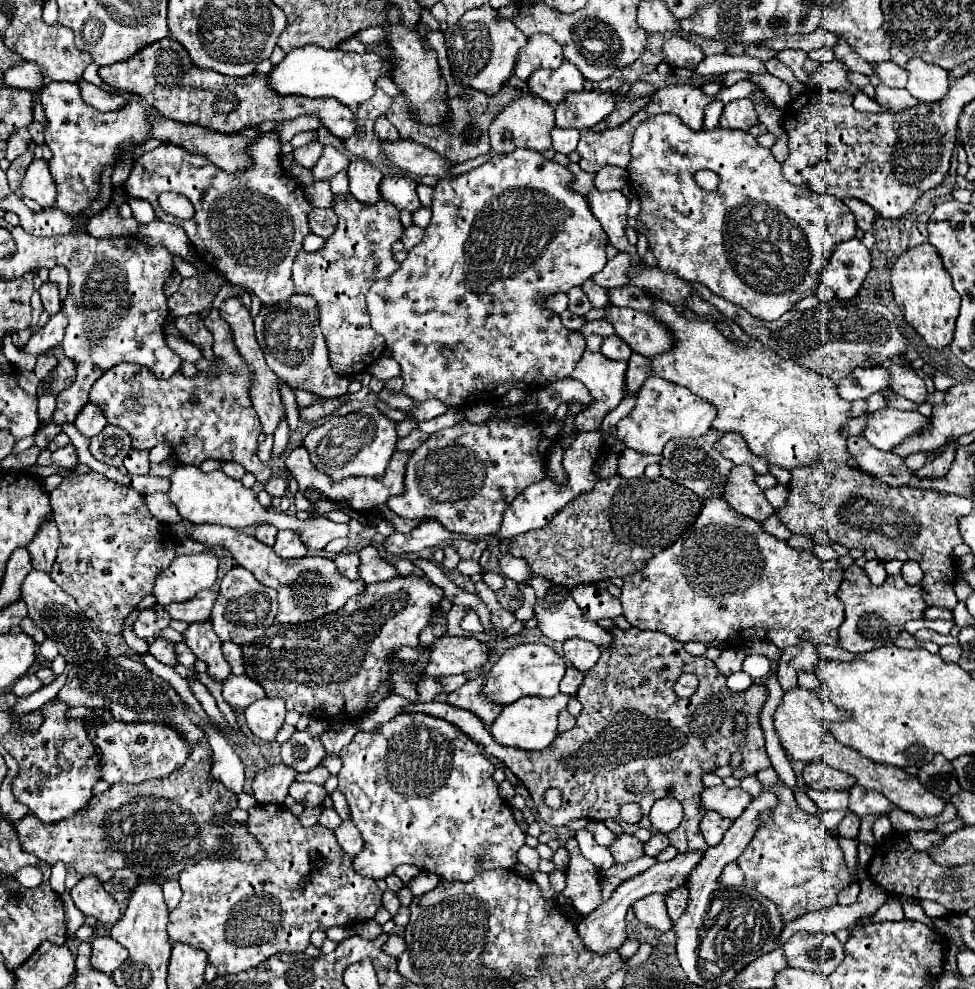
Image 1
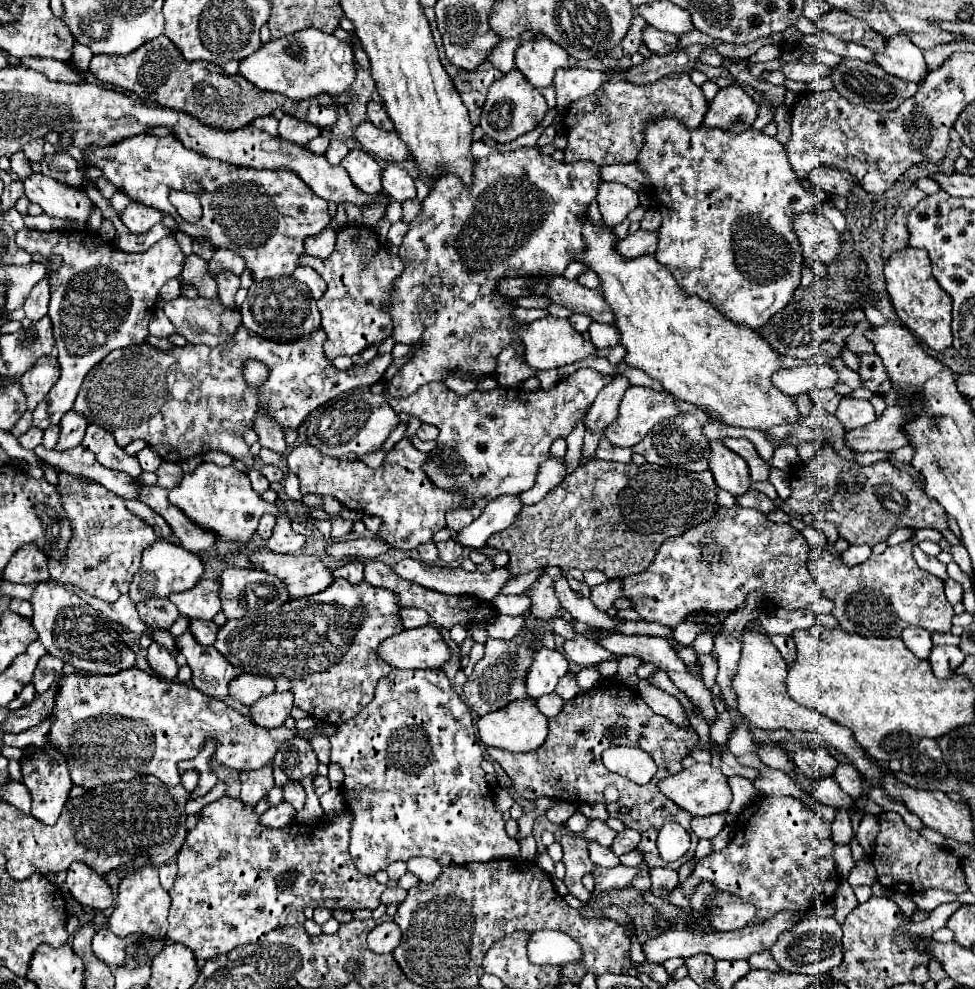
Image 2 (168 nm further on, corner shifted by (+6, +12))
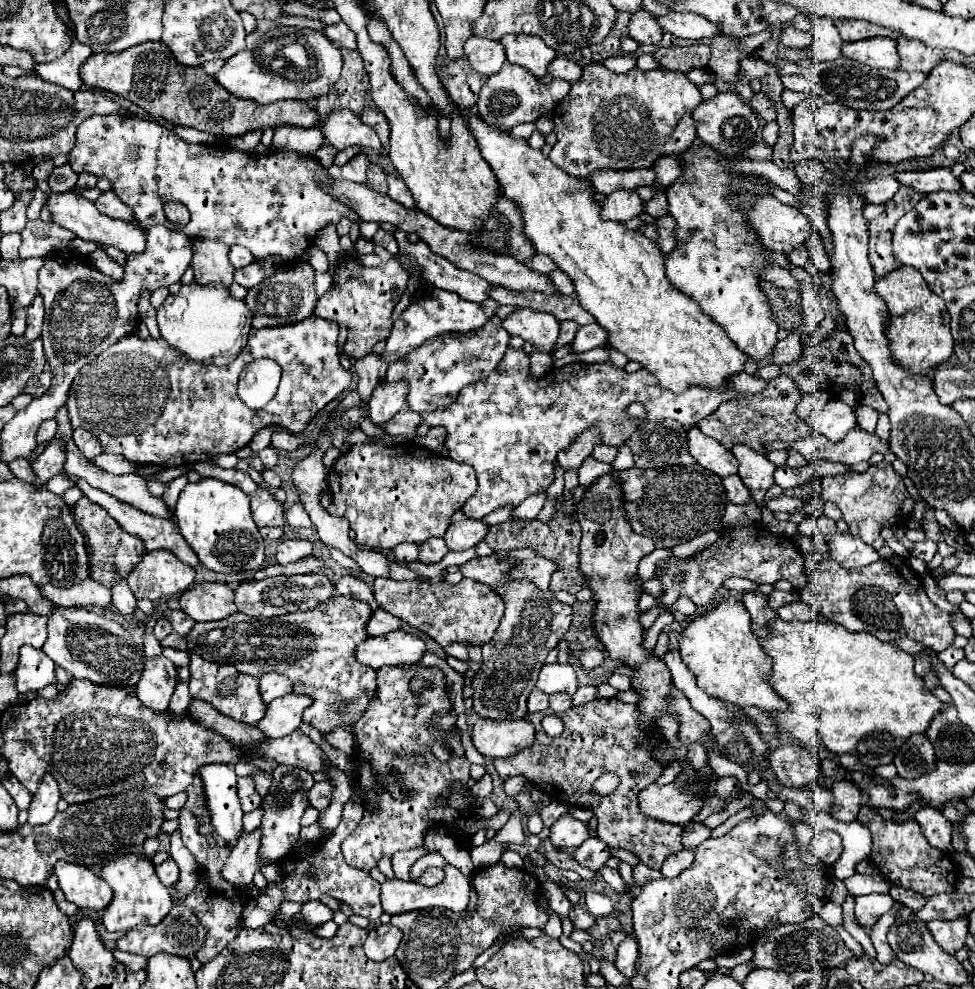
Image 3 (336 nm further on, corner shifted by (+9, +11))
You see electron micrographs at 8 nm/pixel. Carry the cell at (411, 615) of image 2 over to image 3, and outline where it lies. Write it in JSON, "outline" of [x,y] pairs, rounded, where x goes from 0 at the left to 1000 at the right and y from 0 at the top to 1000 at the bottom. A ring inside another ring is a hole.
{"outline":[[[388,615],[382,623],[379,623],[379,631],[375,631],[375,639],[379,639],[379,643],[392,643],[392,641],[398,641],[398,639],[404,639],[404,637],[410,637],[412,629],[394,619],[392,615]]]}

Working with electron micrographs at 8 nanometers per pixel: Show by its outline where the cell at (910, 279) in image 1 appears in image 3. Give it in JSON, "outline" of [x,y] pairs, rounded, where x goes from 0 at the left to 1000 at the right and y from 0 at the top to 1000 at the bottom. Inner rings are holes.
{"outline":[[[925,269],[913,275],[898,285],[898,295],[911,309],[911,332],[907,336],[913,346],[915,364],[923,372],[929,372],[933,378],[950,380],[962,368],[972,366],[978,354],[978,344],[974,338],[974,317],[968,309],[968,303],[954,295],[950,283],[946,283],[946,277],[942,273]]]}

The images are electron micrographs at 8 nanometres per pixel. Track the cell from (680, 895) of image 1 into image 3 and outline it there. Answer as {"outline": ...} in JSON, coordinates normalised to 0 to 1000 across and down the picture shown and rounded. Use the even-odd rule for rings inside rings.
{"outline":[[[652,874],[648,878],[648,886],[650,886],[650,892],[652,896],[661,896],[665,890],[673,890],[673,888],[679,888],[679,882],[677,880],[671,880],[671,878],[665,878],[663,874]]]}

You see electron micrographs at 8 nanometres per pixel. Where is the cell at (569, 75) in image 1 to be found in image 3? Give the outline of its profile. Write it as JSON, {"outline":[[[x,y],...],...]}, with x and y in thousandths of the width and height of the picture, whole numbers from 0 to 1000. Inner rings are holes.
{"outline":[[[515,36],[513,44],[521,63],[542,69],[550,79],[556,79],[560,67],[570,59],[570,53],[552,40],[552,36]]]}

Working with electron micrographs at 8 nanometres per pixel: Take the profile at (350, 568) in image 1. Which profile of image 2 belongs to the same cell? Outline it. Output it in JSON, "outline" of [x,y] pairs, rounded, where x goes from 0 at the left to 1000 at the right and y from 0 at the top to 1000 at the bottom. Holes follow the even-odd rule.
{"outline":[[[362,565],[362,567],[358,567],[358,569],[352,569],[350,573],[346,573],[346,575],[342,577],[342,581],[354,583],[354,585],[358,585],[360,589],[368,589],[368,587],[372,587],[372,567],[370,567],[370,565]]]}

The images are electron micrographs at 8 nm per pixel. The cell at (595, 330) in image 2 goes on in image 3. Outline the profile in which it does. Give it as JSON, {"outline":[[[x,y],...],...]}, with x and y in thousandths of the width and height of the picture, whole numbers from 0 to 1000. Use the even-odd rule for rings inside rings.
{"outline":[[[615,328],[595,330],[589,344],[587,344],[587,356],[601,356],[601,354],[613,352],[622,346],[624,346],[624,338]]]}

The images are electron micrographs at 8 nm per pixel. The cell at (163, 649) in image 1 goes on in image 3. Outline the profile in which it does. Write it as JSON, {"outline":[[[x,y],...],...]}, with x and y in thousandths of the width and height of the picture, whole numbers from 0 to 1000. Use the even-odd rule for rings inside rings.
{"outline":[[[168,663],[152,665],[148,671],[146,686],[139,694],[142,708],[150,716],[156,716],[158,720],[170,720],[176,700],[181,696],[178,684],[181,684],[181,675],[172,665]]]}

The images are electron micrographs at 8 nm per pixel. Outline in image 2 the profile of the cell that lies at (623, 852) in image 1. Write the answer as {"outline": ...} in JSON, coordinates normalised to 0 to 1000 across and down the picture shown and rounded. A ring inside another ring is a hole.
{"outline":[[[606,830],[604,838],[598,842],[598,846],[602,850],[612,850],[616,854],[627,854],[629,848],[633,846],[633,840],[629,840],[621,830]]]}

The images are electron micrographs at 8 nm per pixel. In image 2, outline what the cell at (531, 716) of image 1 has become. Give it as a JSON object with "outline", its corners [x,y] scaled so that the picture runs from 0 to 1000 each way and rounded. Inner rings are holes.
{"outline":[[[545,705],[530,707],[530,711],[522,711],[522,715],[516,715],[514,719],[506,719],[502,723],[491,725],[489,737],[491,737],[491,747],[497,753],[512,755],[518,759],[528,759],[528,761],[541,761],[553,757],[563,739],[561,725],[555,723],[555,719],[551,719],[551,711]]]}

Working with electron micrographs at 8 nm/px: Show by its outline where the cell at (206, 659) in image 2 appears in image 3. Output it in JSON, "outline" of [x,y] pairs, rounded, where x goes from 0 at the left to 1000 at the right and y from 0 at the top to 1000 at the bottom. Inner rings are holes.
{"outline":[[[201,661],[195,663],[195,704],[215,710],[224,720],[230,720],[248,732],[263,734],[265,728],[269,728],[269,722],[273,722],[273,712],[269,710],[265,696],[265,686],[248,681],[240,673],[213,669]]]}

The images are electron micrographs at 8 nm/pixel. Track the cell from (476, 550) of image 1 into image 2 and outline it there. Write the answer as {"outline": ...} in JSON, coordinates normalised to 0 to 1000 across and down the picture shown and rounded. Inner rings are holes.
{"outline":[[[467,545],[448,549],[448,555],[450,555],[450,565],[456,567],[456,569],[465,569],[465,567],[469,567],[469,565],[473,563],[473,559],[475,559],[475,553],[473,553]]]}

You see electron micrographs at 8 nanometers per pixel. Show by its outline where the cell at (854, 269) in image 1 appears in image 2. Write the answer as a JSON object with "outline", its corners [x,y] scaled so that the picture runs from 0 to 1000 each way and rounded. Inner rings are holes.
{"outline":[[[817,217],[813,230],[819,238],[824,258],[828,264],[842,264],[852,268],[863,256],[863,236],[852,228],[850,221],[842,217]]]}

